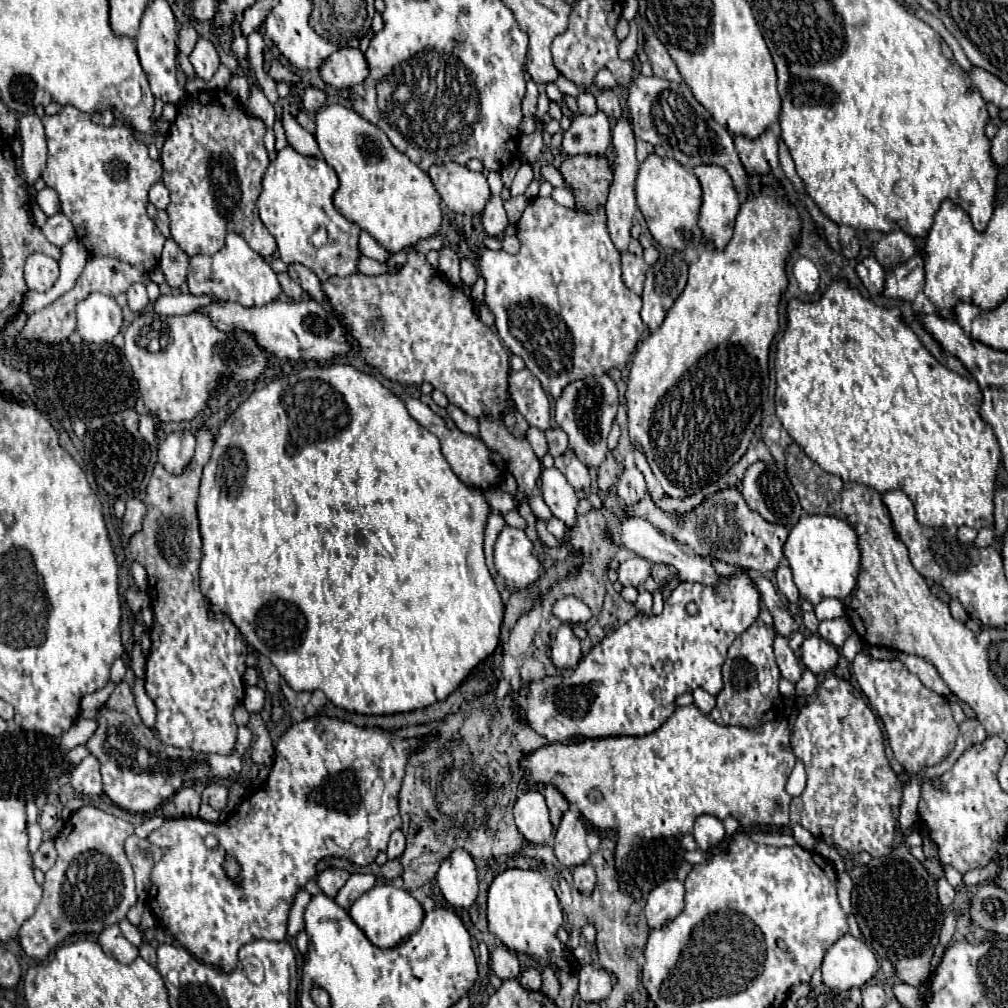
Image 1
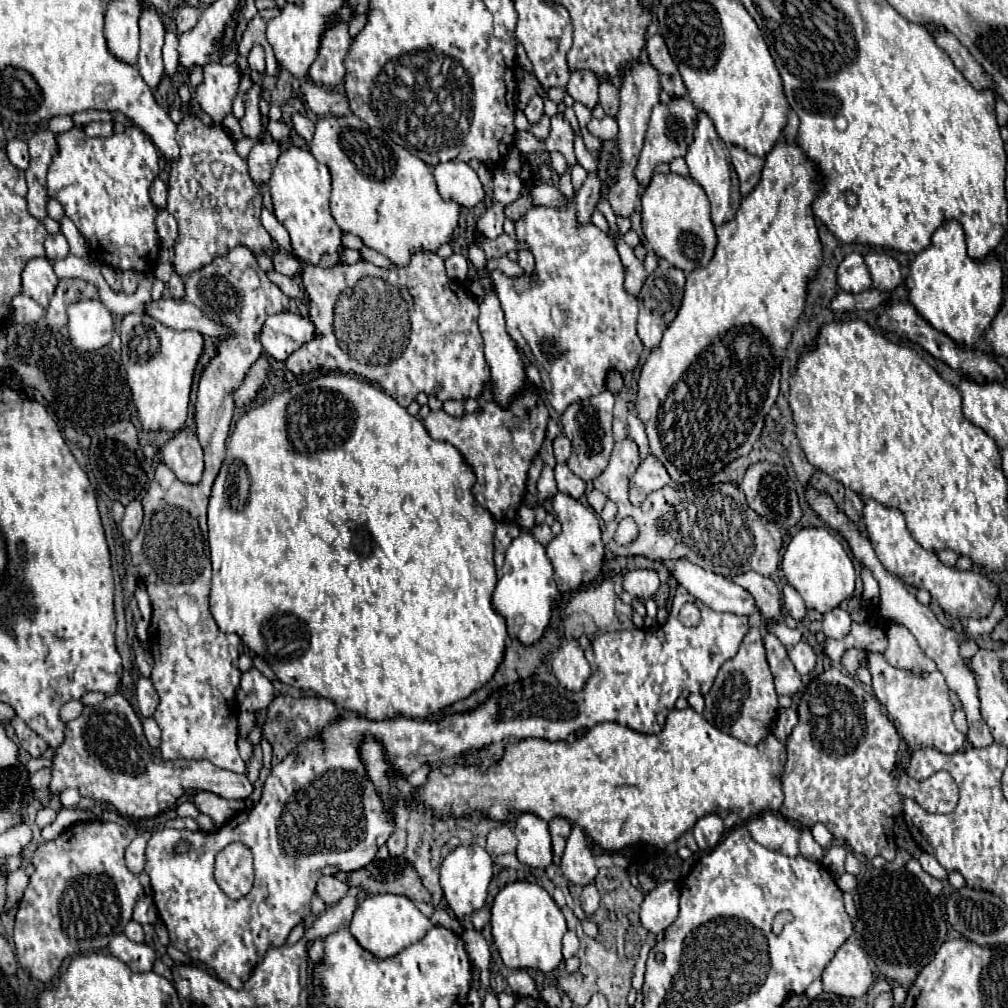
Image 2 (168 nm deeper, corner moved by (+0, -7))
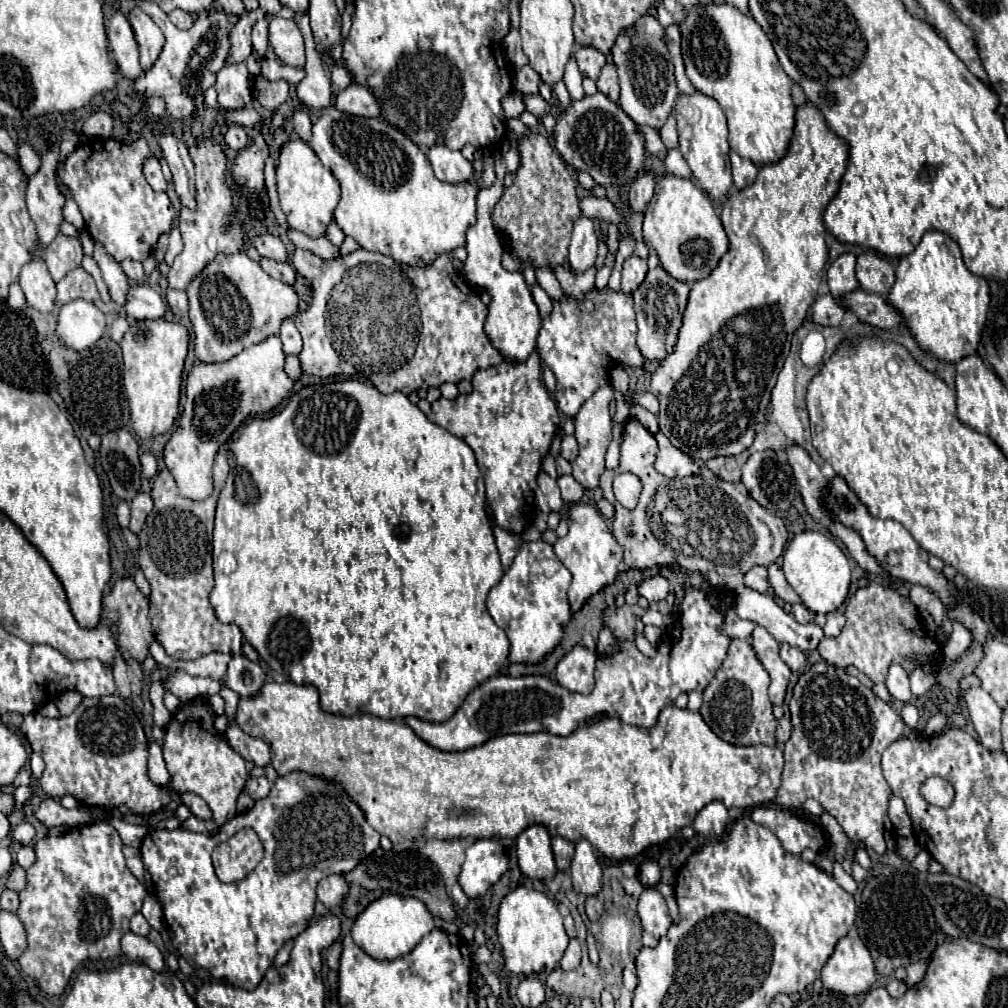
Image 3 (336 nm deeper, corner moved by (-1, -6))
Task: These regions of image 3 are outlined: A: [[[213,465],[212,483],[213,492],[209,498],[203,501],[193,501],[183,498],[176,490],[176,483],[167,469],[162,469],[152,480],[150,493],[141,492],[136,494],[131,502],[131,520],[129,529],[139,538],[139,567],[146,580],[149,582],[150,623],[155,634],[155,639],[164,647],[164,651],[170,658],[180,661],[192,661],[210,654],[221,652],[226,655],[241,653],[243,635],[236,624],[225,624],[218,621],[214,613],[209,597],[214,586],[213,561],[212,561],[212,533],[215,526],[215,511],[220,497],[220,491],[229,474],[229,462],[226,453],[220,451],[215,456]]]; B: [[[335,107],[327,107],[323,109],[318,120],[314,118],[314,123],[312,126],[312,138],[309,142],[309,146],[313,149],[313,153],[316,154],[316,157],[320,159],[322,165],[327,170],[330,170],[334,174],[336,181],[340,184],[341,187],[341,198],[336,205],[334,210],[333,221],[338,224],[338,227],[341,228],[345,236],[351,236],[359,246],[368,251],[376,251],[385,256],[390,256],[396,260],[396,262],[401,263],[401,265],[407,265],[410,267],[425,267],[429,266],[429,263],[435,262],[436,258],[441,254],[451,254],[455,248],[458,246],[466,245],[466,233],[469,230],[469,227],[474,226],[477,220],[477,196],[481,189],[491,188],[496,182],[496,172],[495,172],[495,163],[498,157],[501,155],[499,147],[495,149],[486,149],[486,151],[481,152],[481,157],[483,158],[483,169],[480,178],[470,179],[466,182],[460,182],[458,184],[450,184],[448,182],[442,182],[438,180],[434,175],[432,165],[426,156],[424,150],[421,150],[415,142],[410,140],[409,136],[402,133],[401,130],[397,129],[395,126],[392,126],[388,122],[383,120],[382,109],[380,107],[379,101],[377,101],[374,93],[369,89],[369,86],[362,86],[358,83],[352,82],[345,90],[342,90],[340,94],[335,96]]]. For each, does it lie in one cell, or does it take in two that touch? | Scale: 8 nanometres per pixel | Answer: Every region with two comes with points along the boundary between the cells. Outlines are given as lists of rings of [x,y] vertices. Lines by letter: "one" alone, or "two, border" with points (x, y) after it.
A: two, border (150, 493), (152, 508), (138, 534)
B: two, border (336, 109), (351, 115), (380, 117), (382, 119)

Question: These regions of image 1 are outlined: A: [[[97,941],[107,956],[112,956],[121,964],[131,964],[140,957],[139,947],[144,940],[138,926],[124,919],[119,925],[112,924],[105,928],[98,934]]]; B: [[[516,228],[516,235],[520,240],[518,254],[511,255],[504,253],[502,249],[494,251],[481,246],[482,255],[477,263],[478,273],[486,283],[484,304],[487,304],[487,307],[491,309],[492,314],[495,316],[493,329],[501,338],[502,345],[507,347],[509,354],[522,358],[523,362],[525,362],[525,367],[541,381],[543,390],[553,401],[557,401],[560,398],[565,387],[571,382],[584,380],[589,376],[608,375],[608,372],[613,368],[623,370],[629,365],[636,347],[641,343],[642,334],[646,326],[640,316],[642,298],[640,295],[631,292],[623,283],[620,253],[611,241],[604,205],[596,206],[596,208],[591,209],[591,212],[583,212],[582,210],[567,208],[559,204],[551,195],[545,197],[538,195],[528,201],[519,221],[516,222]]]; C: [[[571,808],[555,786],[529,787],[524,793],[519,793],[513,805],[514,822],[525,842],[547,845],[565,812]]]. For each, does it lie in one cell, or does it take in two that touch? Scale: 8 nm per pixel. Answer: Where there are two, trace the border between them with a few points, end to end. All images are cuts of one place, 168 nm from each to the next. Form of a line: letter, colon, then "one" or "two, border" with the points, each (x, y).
A: two, border (119, 925), (120, 931), (138, 947)
B: one
C: two, border (541, 789), (548, 808), (549, 821), (554, 828)

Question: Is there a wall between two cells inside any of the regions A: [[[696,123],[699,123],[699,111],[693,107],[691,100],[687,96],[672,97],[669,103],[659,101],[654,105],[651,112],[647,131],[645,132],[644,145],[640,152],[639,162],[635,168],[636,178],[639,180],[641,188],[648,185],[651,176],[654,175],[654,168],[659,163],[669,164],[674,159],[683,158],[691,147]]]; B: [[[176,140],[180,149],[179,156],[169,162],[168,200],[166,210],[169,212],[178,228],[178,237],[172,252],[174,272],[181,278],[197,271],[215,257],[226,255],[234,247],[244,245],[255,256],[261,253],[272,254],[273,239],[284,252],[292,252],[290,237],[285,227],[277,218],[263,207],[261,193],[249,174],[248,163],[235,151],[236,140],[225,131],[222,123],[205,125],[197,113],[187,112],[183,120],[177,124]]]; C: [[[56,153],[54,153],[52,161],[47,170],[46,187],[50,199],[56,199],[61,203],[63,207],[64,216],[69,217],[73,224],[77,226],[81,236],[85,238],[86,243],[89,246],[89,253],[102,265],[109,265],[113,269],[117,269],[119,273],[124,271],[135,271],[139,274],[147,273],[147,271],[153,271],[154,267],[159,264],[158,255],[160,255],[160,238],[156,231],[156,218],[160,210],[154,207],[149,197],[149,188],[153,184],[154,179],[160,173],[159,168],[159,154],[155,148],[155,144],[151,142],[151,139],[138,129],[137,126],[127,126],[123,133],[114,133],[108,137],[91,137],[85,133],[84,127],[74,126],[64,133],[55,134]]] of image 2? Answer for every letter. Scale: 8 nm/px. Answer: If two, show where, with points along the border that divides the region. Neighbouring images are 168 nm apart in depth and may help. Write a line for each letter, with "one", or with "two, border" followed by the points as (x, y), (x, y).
A: one
B: two, border (262, 206), (259, 214), (260, 223), (264, 230), (273, 238)
C: one

